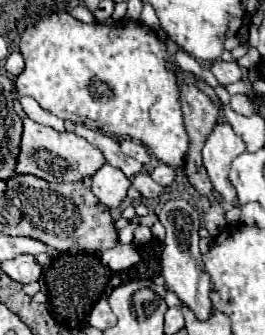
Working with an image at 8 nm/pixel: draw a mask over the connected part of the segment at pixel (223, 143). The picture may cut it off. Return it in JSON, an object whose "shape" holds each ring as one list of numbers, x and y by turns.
{"shape":[[218,124,212,130,212,134,208,136,204,150,202,150,202,160,204,160,206,172,210,176,210,182,214,186,214,192,218,192,220,200,228,206,236,204,236,200,238,200,238,194,228,180,230,164,242,152,246,152,246,146,234,134,230,124]]}

